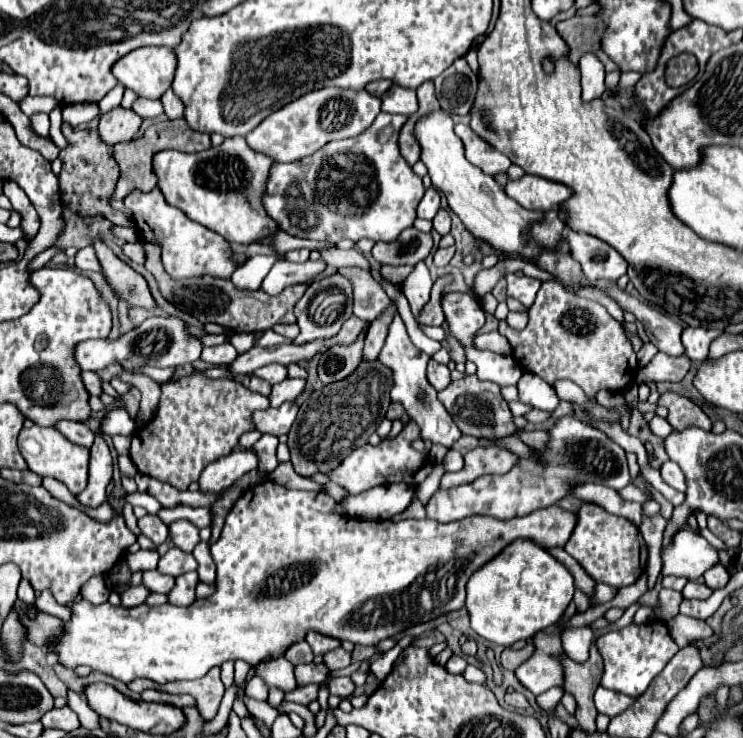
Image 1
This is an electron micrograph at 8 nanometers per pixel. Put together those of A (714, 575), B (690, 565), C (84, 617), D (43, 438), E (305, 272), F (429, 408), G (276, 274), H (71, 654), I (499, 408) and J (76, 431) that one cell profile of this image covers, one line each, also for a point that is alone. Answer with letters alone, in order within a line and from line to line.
A
B
C H
D
E G
F
I
J

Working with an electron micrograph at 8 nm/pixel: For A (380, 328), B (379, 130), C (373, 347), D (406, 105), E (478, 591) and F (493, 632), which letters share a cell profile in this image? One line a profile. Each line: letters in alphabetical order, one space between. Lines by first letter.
A C
B
D
E F

